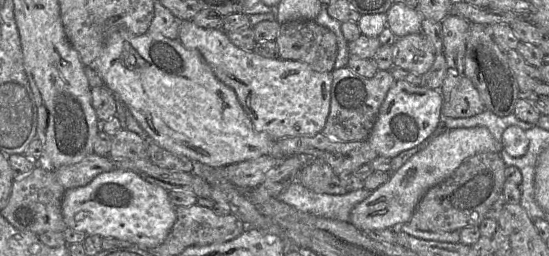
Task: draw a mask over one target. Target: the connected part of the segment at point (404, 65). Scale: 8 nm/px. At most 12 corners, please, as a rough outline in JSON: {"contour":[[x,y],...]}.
{"contour":[[422,32],[397,38],[393,67],[420,76],[435,52]]}

